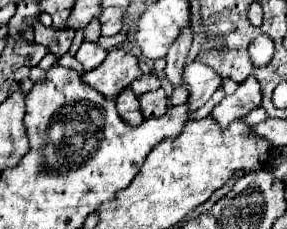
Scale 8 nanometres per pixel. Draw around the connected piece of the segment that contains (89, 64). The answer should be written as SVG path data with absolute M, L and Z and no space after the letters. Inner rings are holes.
M85 41L85 43L79 47L79 51L77 51L75 59L83 65L83 69L85 69L85 71L91 71L91 69L95 69L97 65L101 65L101 63L103 63L105 55L107 55L107 51L105 51L105 49L97 47L95 43Z

